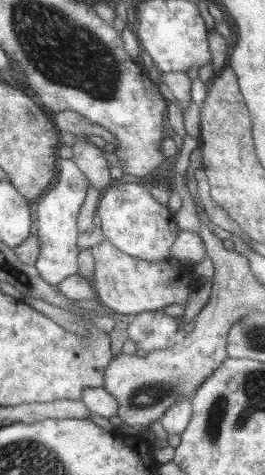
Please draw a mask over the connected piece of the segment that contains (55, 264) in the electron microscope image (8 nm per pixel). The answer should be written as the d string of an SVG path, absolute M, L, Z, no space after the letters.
M58 158L56 168L59 170L59 181L53 189L45 191L33 205L37 208L36 224L40 244L40 253L34 265L45 282L57 287L68 276L78 274L80 250L77 247L77 215L90 182L71 159Z

